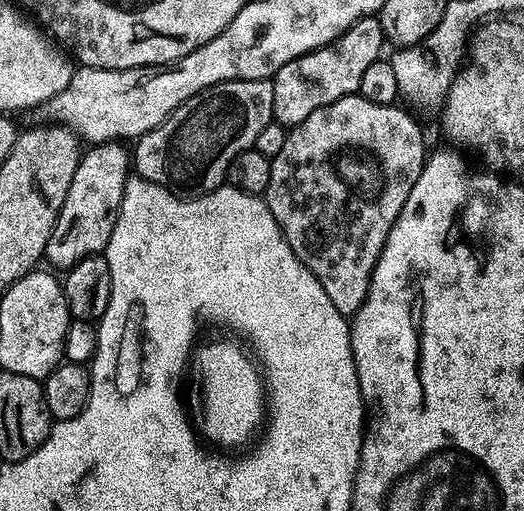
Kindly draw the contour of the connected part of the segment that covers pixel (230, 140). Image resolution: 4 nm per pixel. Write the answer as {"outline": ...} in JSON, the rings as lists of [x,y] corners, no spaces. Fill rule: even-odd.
{"outline":[[[271,79],[267,80],[224,80],[221,84],[210,86],[206,90],[202,90],[198,94],[194,94],[184,104],[179,104],[160,125],[154,130],[150,130],[145,136],[139,137],[135,141],[136,152],[134,148],[134,172],[135,175],[142,177],[144,180],[154,182],[158,186],[162,186],[166,190],[170,190],[175,196],[183,196],[185,198],[195,198],[197,196],[205,196],[207,192],[221,187],[228,179],[228,167],[230,162],[234,162],[234,158],[238,154],[242,154],[246,149],[255,145],[258,134],[262,130],[262,126],[273,123],[272,107],[274,106],[274,86]]]}

